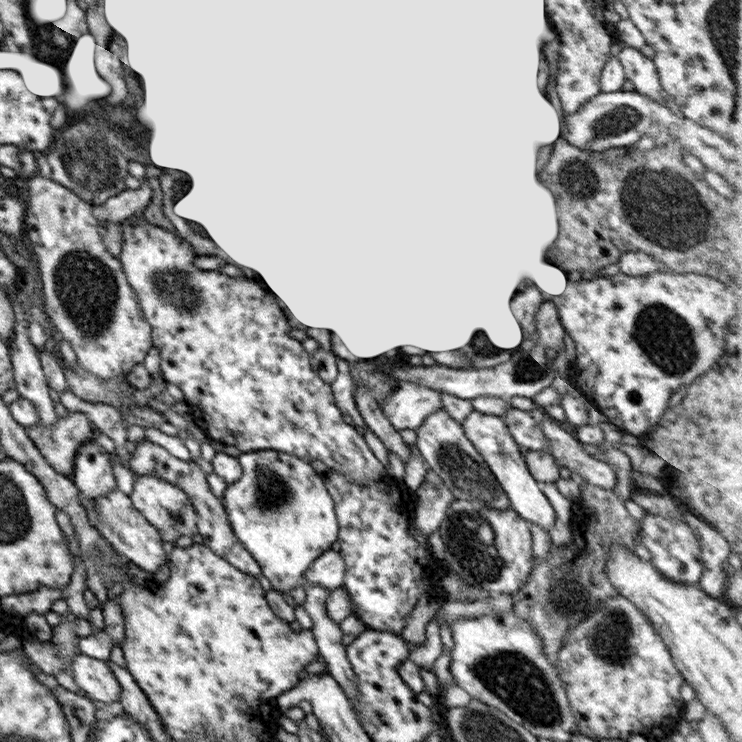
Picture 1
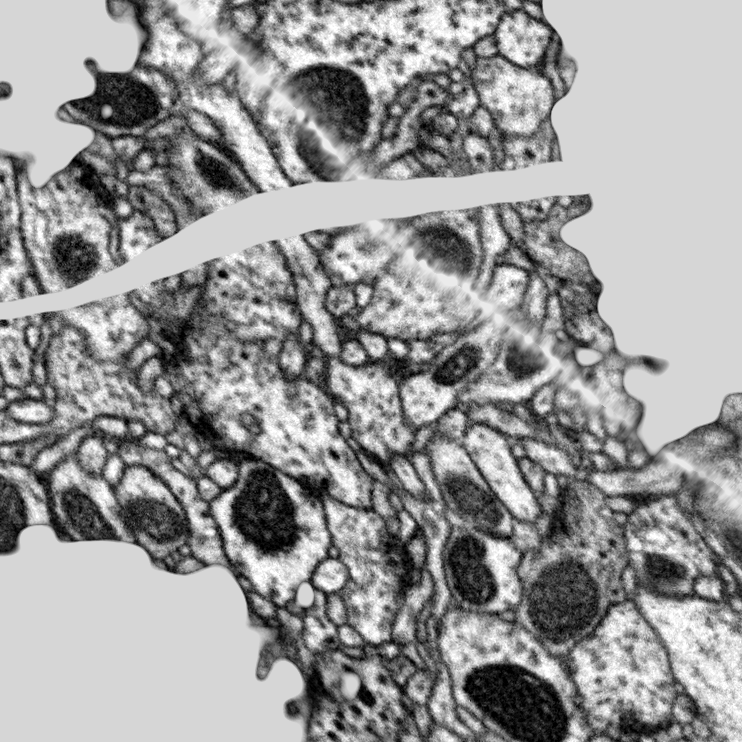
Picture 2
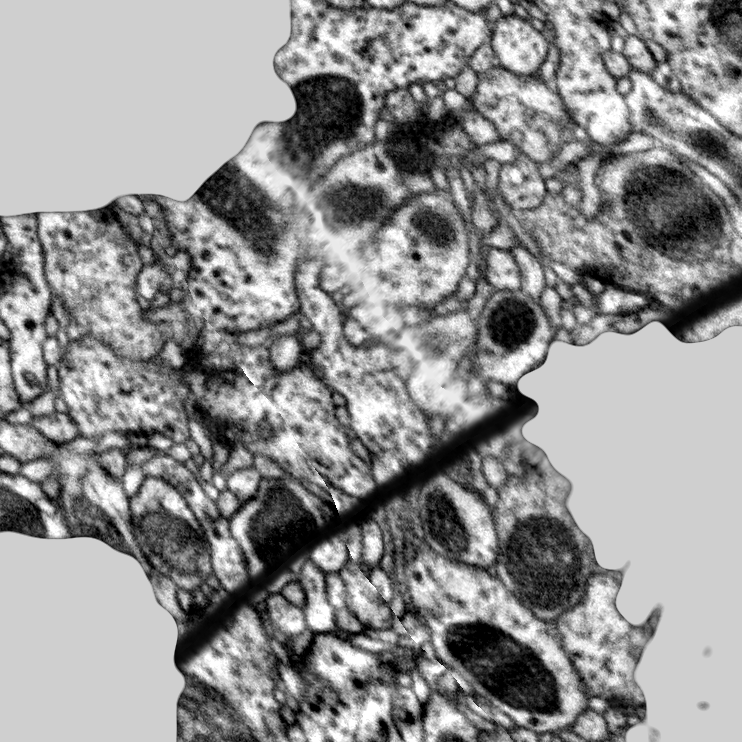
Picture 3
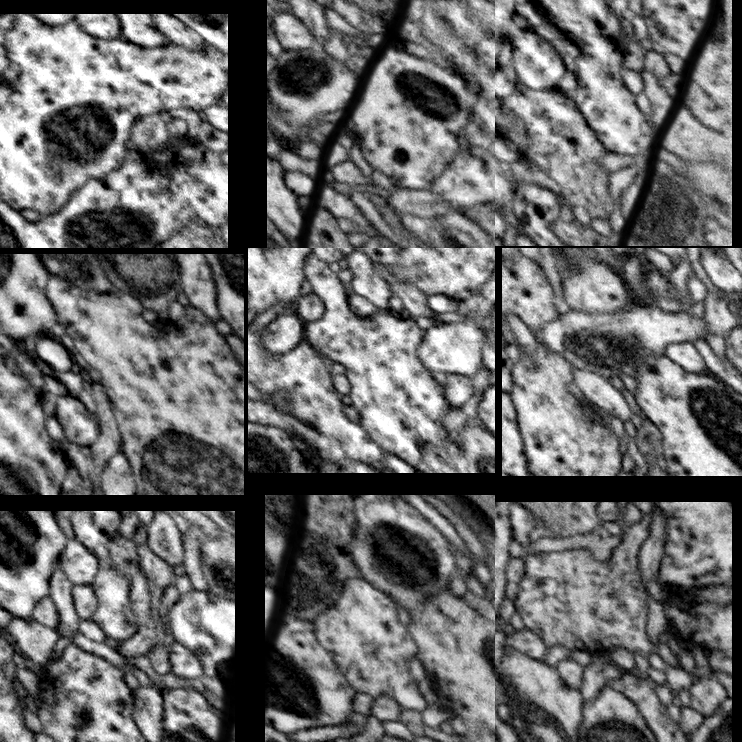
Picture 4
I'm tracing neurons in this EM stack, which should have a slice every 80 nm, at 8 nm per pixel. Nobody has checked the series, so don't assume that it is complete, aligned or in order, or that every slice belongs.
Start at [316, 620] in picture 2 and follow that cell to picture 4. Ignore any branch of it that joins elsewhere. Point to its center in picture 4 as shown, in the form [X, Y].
[61, 588]

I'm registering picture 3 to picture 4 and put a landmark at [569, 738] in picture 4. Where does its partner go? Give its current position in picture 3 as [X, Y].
[112, 522]

